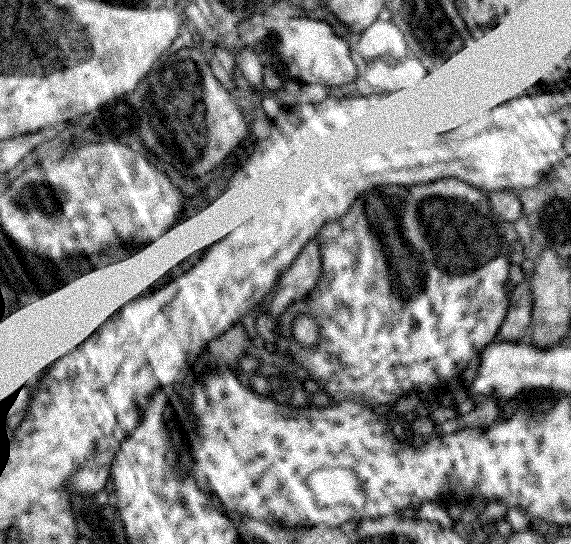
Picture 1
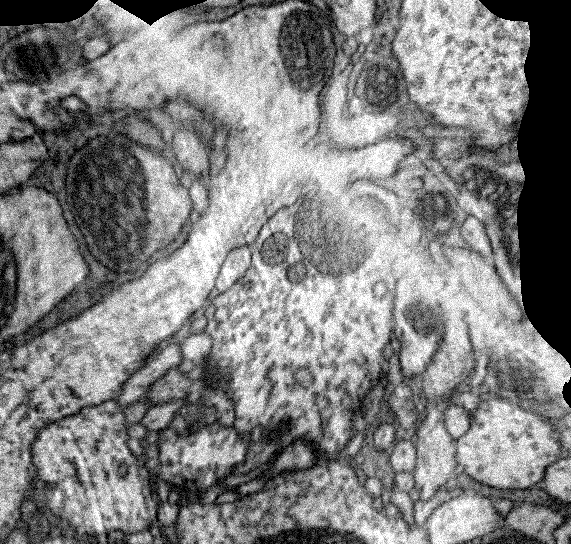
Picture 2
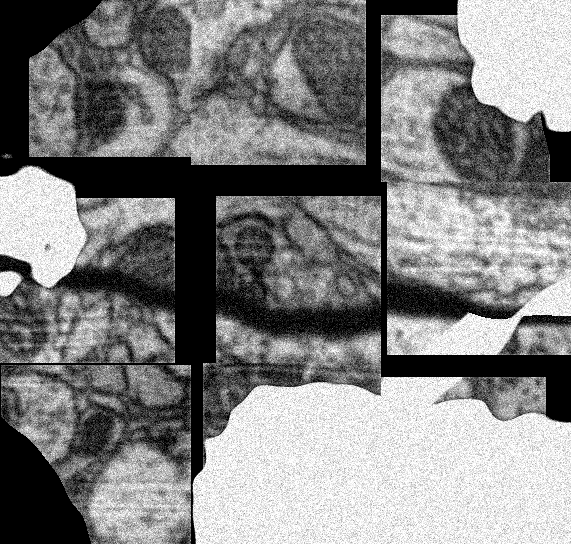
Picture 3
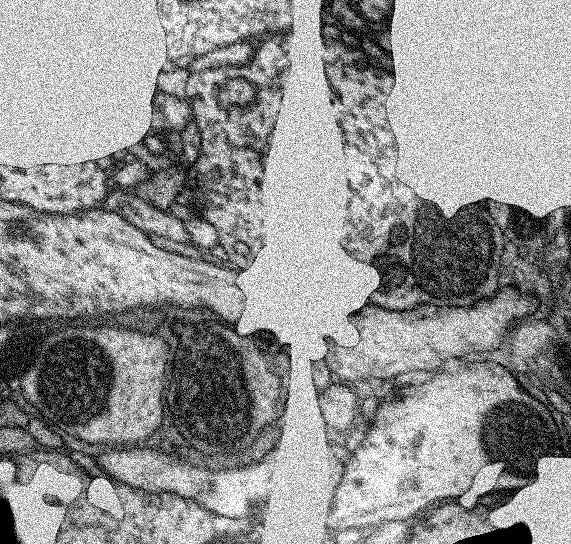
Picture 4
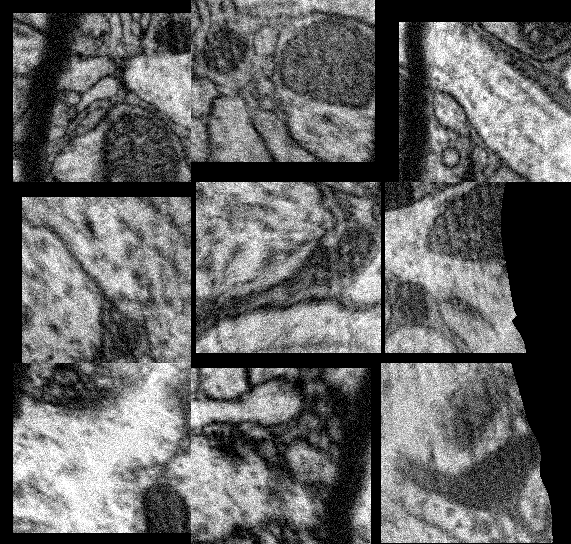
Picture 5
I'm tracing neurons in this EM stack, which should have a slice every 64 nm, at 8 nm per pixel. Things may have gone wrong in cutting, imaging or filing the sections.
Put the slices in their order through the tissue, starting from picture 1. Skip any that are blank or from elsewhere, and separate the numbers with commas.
1, 5, 3, 2, 4

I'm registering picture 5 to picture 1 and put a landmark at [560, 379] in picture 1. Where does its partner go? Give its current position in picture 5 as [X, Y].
[206, 418]

